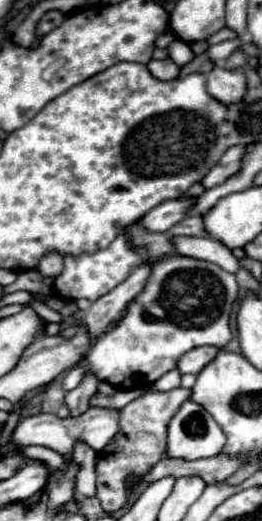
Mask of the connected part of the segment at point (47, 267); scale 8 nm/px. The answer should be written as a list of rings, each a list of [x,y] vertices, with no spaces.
[[[47,254],[41,262],[39,262],[39,268],[37,268],[45,278],[57,278],[61,272],[63,272],[63,256],[59,254]]]

